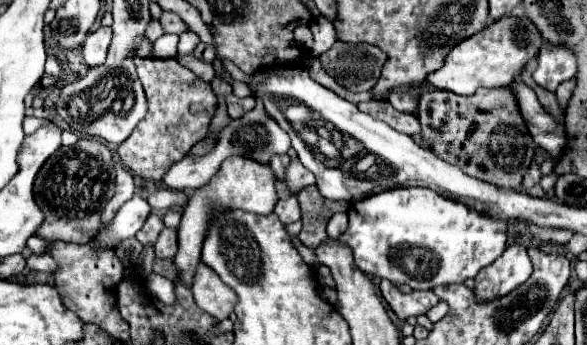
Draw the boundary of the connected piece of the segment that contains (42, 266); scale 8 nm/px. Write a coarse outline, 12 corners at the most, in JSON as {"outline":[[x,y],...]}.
{"outline":[[50,255],[28,257],[28,265],[34,271],[48,271],[58,267]]}

